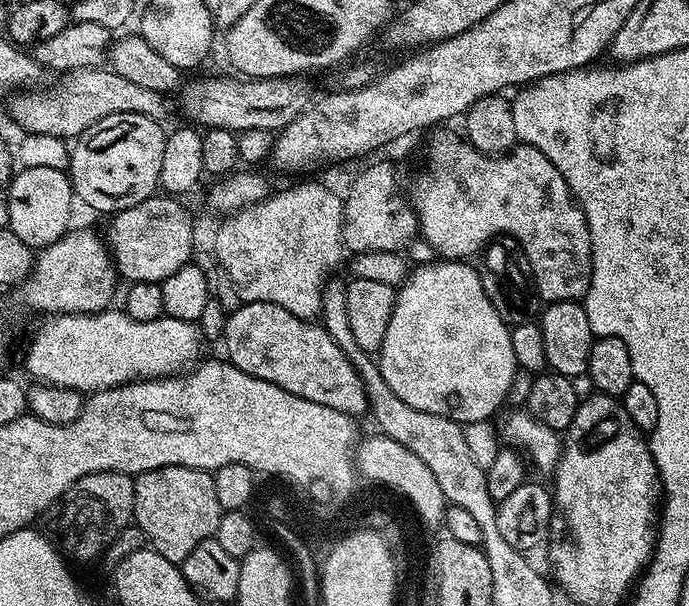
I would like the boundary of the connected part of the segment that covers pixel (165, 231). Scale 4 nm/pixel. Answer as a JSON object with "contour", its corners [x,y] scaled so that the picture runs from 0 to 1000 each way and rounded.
{"contour":[[[222,320],[200,333],[200,340],[189,340],[158,361],[163,365],[157,370],[157,389],[154,383],[157,414],[163,417],[170,450],[179,460],[181,455],[181,464],[231,469],[280,427],[279,356],[261,335],[254,323]]]}

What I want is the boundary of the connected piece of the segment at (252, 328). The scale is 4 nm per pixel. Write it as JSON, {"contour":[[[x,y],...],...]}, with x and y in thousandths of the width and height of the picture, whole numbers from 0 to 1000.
{"contour":[[[354,498],[347,505],[329,517],[322,556],[332,601],[357,611],[369,624],[380,624],[380,630],[398,630],[398,637],[444,657],[444,663],[479,670],[512,690],[534,680],[534,658],[520,611],[514,611],[491,564],[479,558],[469,533],[433,525],[398,498]]]}

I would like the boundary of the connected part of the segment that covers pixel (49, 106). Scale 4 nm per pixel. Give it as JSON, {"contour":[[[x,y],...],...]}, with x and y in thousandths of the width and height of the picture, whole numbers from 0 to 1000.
{"contour":[[[151,109],[109,112],[106,119],[91,120],[86,132],[87,139],[77,145],[29,149],[16,160],[17,198],[30,205],[36,219],[109,228],[131,215],[136,201],[160,195],[160,188],[212,188],[219,198],[237,200],[244,185],[239,153],[212,149],[212,142],[199,142]]]}

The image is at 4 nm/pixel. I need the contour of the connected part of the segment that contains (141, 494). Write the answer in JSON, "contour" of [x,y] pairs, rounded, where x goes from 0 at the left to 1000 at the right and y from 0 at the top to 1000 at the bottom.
{"contour":[[[247,769],[206,779],[194,792],[196,870],[203,871],[218,893],[218,903],[248,931],[266,932],[267,924],[296,891],[306,891],[325,851],[316,828],[308,779],[295,772]]]}

